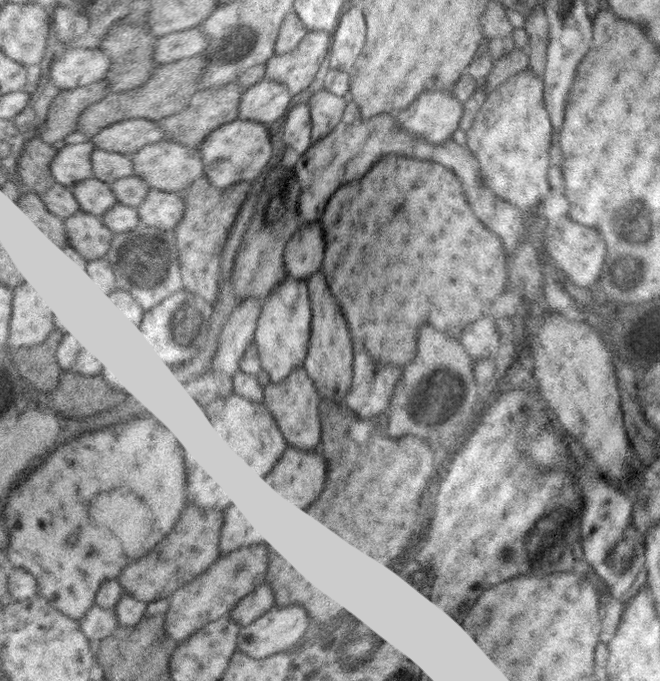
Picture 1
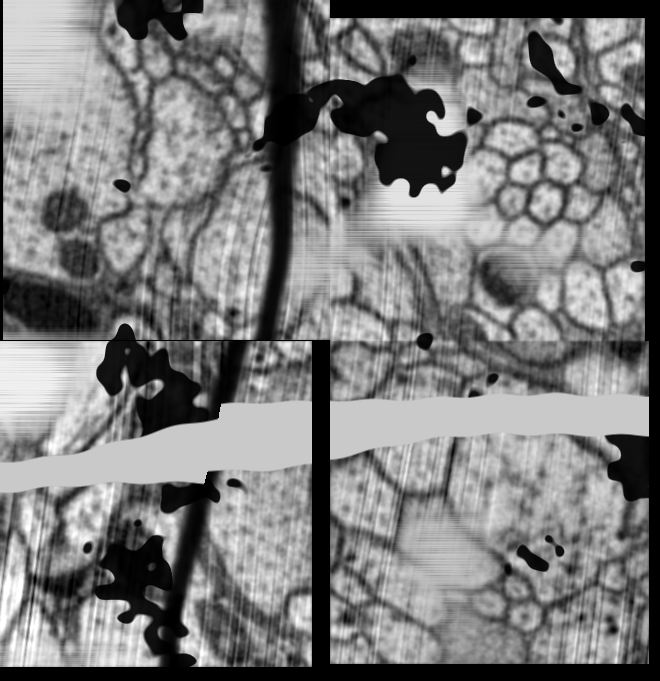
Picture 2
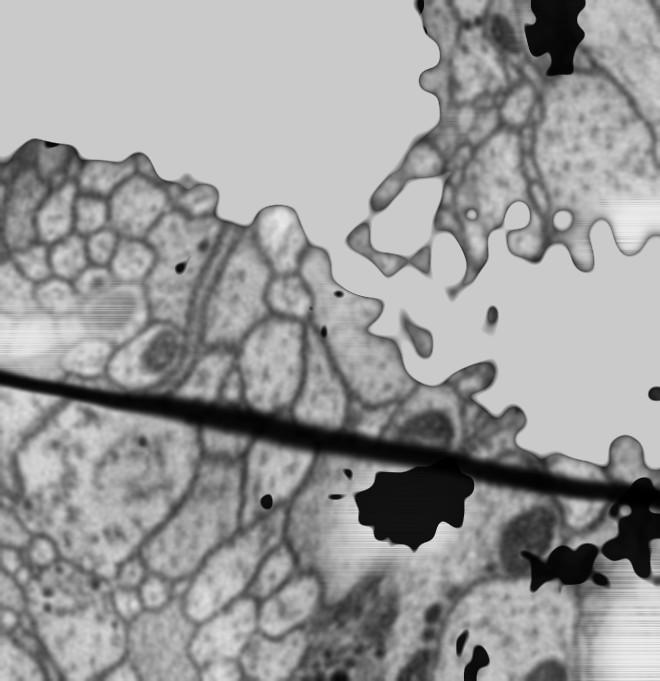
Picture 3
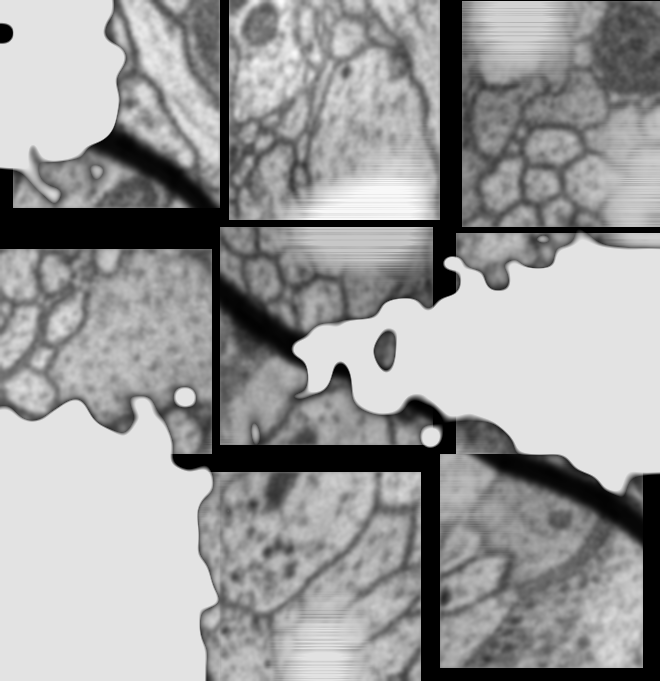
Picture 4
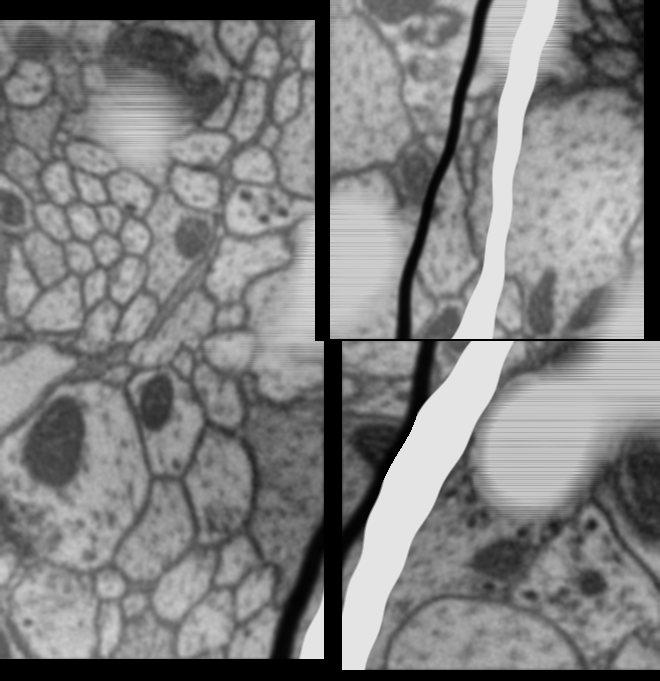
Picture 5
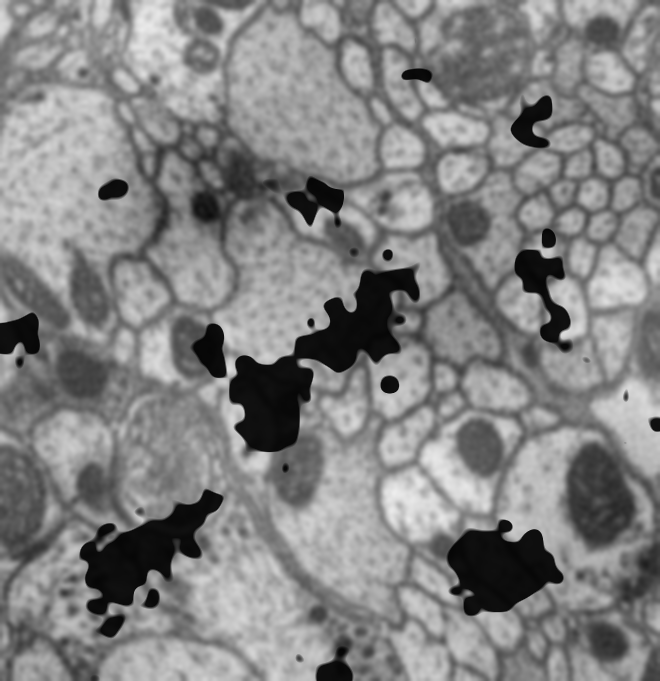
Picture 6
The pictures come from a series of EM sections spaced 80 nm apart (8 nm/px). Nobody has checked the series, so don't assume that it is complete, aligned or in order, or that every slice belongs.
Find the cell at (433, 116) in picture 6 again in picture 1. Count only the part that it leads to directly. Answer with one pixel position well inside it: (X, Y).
(266, 102)

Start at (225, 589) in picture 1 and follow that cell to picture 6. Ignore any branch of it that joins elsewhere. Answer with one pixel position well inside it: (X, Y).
(505, 627)

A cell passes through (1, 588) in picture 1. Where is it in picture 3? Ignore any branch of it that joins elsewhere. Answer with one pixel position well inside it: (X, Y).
(3, 525)

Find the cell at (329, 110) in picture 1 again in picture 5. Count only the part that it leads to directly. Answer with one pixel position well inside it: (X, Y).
(253, 165)

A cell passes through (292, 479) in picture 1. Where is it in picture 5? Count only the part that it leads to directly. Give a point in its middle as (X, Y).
(215, 493)

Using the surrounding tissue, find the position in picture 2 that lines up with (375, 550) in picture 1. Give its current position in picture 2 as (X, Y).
(252, 575)

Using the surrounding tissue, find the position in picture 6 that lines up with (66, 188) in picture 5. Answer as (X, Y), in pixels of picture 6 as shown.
(602, 164)

